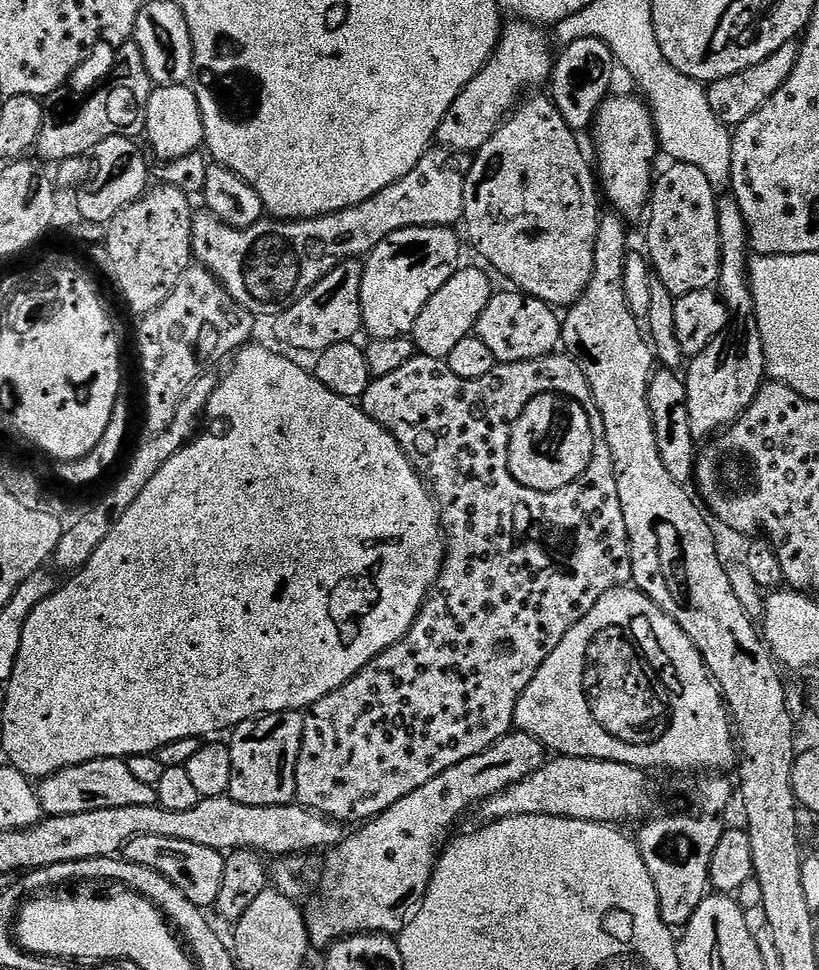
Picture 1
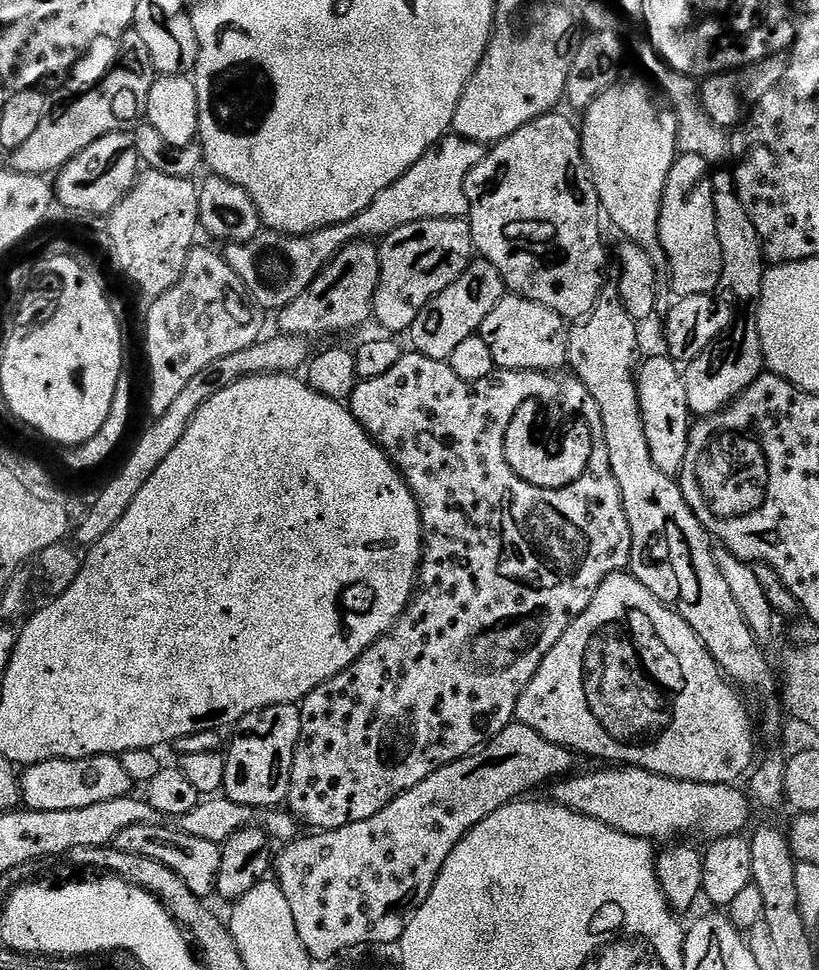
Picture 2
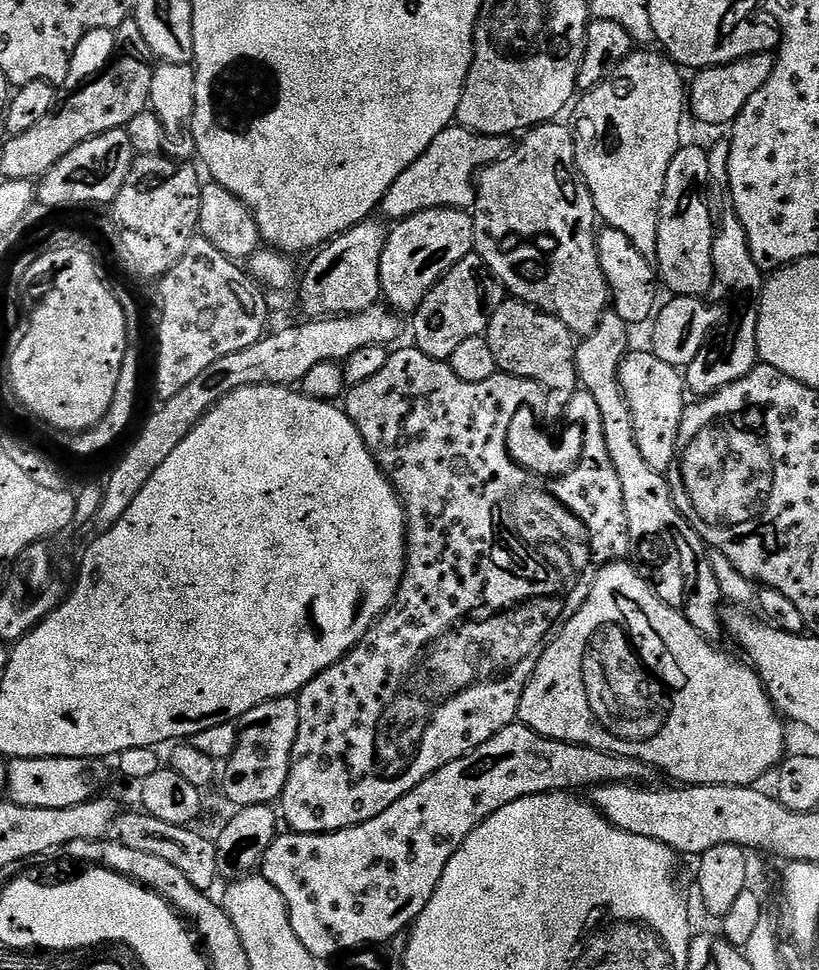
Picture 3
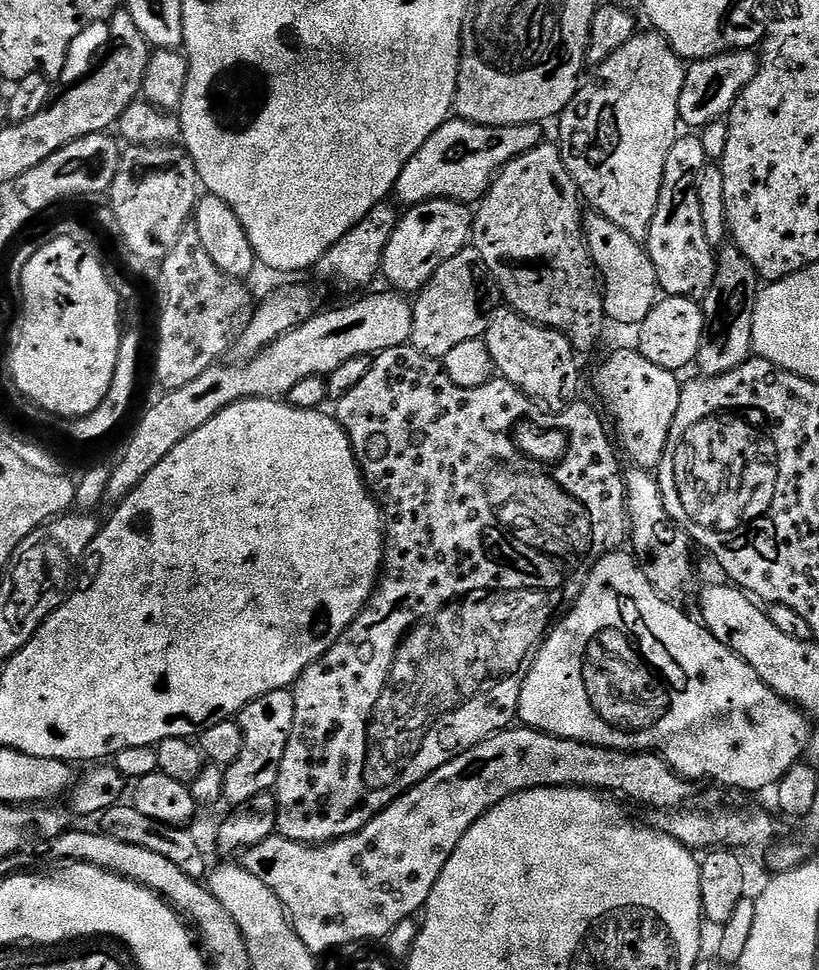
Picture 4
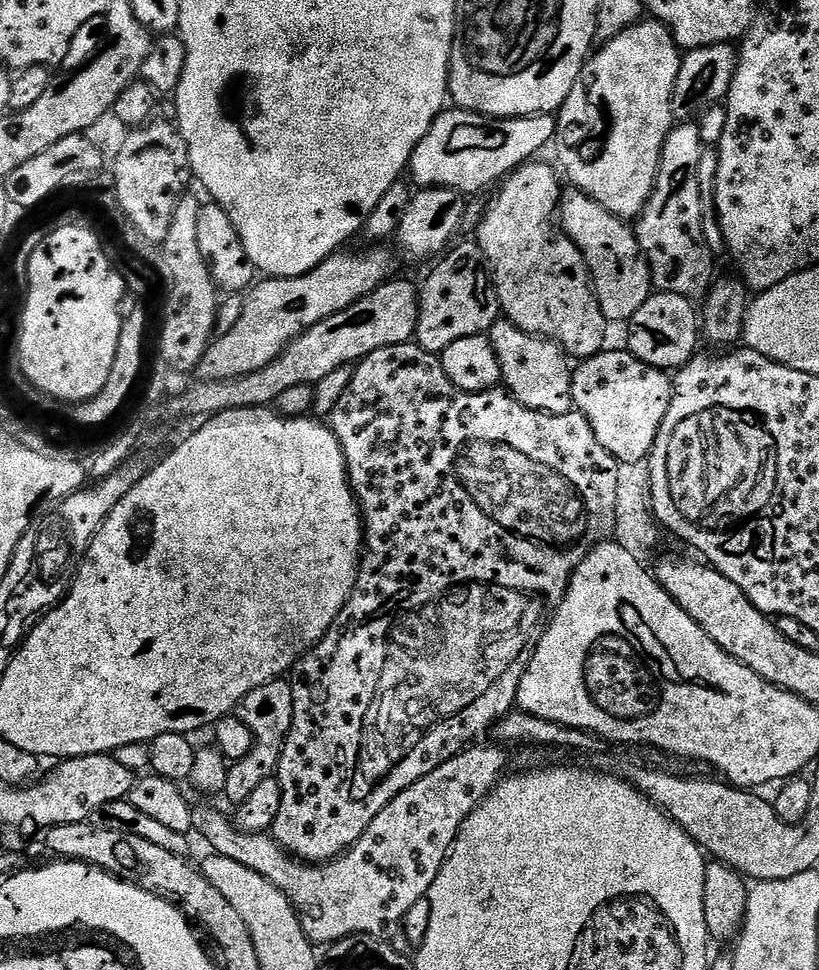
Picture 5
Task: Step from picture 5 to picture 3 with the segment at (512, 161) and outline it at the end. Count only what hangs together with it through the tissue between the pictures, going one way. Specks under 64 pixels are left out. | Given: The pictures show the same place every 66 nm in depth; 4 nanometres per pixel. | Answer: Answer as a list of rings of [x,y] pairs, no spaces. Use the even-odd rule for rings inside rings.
[[[459,126],[442,130],[442,134],[438,134],[427,150],[398,177],[394,186],[386,190],[379,211],[385,212],[392,222],[399,222],[431,208],[471,209],[476,203],[474,181],[478,173],[495,160],[501,160],[509,148],[507,136],[480,136]]]

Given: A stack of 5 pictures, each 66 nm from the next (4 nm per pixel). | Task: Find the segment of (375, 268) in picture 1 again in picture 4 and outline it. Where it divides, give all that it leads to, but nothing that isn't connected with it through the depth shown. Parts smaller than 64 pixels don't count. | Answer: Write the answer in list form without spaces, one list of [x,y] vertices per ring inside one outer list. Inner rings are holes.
[[[423,200],[421,204],[411,205],[401,215],[384,251],[383,279],[388,279],[392,283],[389,285],[401,294],[419,294],[442,262],[450,262],[454,254],[469,247],[473,219],[473,209],[459,200]]]

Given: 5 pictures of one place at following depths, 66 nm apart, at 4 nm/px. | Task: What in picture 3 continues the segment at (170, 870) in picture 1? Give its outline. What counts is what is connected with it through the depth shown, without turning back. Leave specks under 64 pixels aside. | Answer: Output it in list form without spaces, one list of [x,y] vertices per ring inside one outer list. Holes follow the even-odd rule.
[[[142,810],[135,811],[119,812],[114,822],[110,822],[107,839],[118,842],[118,846],[126,846],[129,850],[142,850],[142,854],[154,854],[154,858],[163,858],[170,862],[170,866],[182,870],[182,874],[186,874],[186,878],[190,878],[190,882],[198,890],[208,892],[218,884],[216,845],[211,839],[207,840],[202,833],[195,832],[195,827],[170,826],[170,822],[162,822]]]

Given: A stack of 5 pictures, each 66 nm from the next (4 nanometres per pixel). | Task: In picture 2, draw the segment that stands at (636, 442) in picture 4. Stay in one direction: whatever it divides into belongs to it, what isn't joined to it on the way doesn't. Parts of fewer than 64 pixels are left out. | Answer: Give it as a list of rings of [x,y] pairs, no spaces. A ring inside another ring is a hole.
[[[668,356],[645,359],[636,374],[636,389],[642,410],[642,426],[646,432],[646,442],[650,446],[650,458],[654,458],[654,466],[658,466],[662,474],[679,477],[682,462],[686,462],[690,427],[684,373],[676,361]]]

